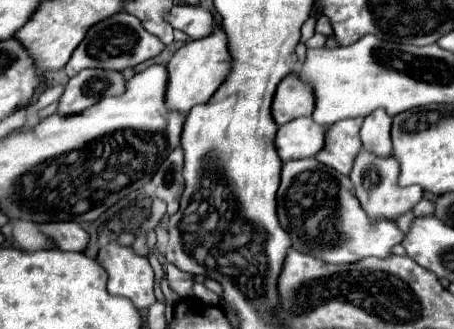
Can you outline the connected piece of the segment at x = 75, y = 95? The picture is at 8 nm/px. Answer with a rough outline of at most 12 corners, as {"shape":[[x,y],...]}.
{"shape":[[85,69],[69,79],[59,115],[77,115],[125,91],[119,71]]}

